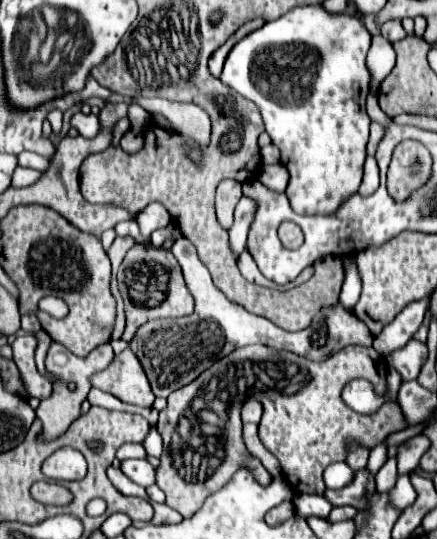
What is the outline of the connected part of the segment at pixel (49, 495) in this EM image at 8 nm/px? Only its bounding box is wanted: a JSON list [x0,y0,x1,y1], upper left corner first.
[30,481,73,505]

